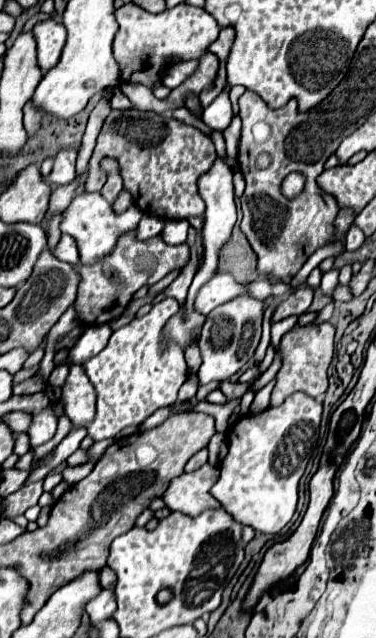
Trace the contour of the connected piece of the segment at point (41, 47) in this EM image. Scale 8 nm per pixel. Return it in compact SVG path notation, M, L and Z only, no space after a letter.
M46 19L34 27L34 37L38 43L38 65L46 73L60 61L60 53L66 41L66 29L56 19Z

